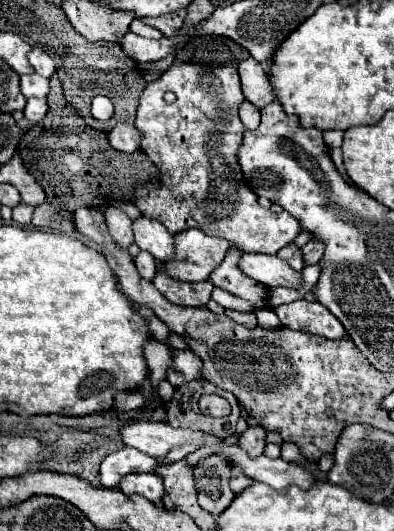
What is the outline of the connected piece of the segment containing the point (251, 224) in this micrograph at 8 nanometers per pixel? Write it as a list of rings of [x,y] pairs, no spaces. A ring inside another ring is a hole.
[[[180,62],[172,64],[172,68],[168,68],[160,78],[148,82],[148,86],[140,96],[136,126],[144,134],[142,150],[160,168],[160,182],[138,188],[136,208],[144,216],[162,222],[172,234],[178,234],[188,228],[198,228],[210,236],[226,238],[230,244],[242,248],[244,252],[262,252],[262,254],[242,254],[240,258],[242,272],[270,288],[282,286],[290,290],[300,290],[300,286],[304,284],[302,272],[294,270],[286,260],[276,256],[276,252],[282,246],[290,244],[300,234],[302,230],[300,220],[288,212],[274,214],[272,210],[262,208],[256,202],[256,194],[244,184],[242,172],[238,170],[236,150],[242,142],[242,130],[244,130],[244,124],[238,118],[238,106],[242,102],[244,96],[234,66],[206,66],[206,64]],[[166,92],[176,94],[176,100],[172,104],[164,102]]]

